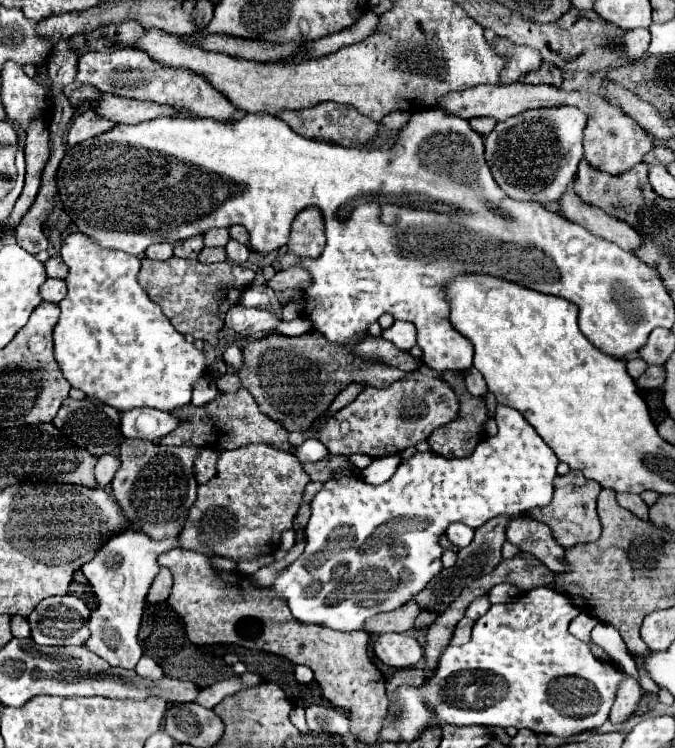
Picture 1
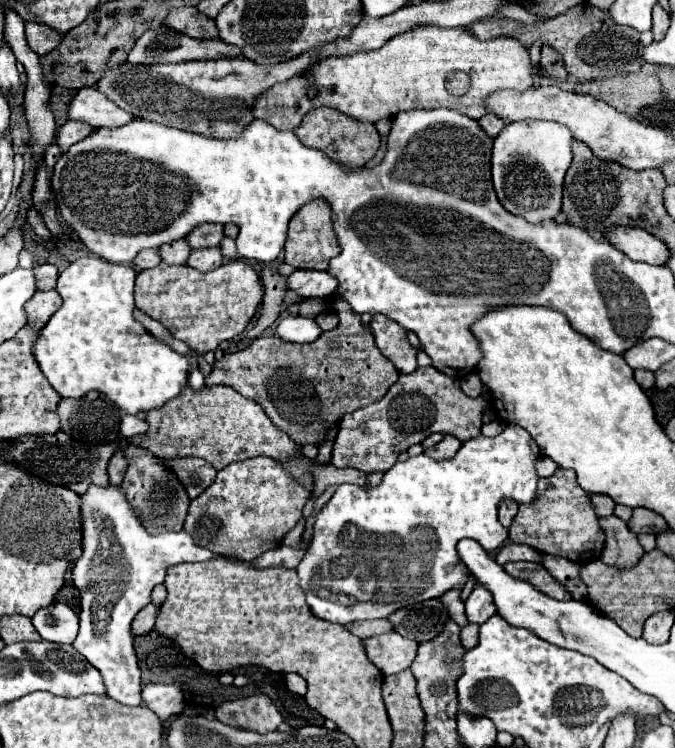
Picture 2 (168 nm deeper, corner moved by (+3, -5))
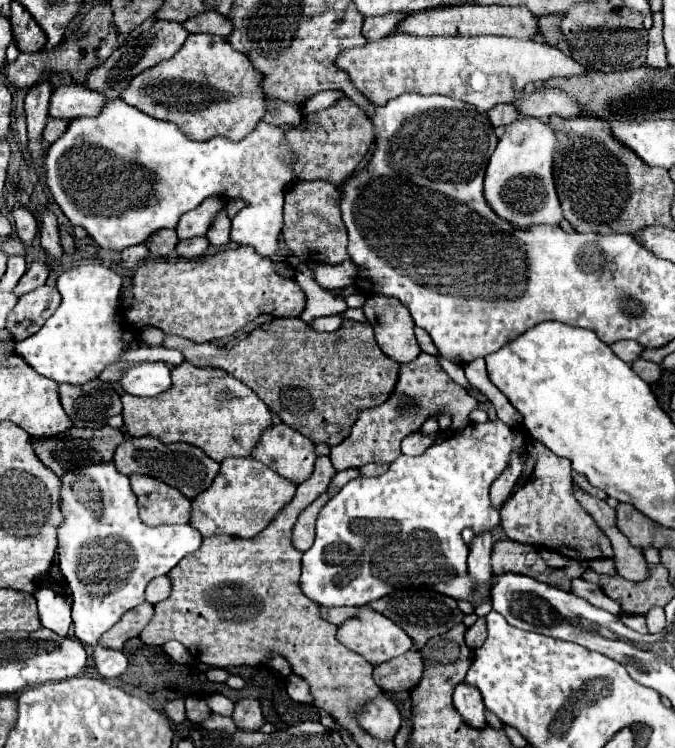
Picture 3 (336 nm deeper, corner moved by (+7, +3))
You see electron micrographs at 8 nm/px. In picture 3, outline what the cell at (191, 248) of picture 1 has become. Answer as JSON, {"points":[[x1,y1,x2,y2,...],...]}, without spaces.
{"points":[[161,230,161,232,155,232,153,236,149,236,147,246,149,246,149,252,153,258,167,258,173,254,177,242,179,242,179,238,177,238,175,230]]}

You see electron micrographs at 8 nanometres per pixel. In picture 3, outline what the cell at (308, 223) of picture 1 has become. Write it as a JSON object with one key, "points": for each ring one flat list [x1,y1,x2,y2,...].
{"points":[[297,180,285,192,285,226,283,242,295,258,307,264,339,264,349,258,347,254,347,230,339,212,341,192,337,186,317,180]]}

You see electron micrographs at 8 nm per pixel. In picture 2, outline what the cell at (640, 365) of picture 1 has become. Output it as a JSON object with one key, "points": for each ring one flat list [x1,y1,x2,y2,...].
{"points":[[635,370,635,380,643,388,651,388,655,384,655,374,649,370]]}

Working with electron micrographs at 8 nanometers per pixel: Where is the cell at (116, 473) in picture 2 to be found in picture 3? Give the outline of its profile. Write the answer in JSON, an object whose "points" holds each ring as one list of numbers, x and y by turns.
{"points":[[127,438,123,444,117,446,115,450,115,458,113,458,115,468,121,474,147,474,147,476,155,476,163,482,167,482,169,486,177,488,179,492,183,492,187,498,197,496,199,492,203,492,205,488,209,488,209,484,213,482,213,478,219,472,219,464,213,462,201,448,191,446,191,444,163,444,155,438]]}

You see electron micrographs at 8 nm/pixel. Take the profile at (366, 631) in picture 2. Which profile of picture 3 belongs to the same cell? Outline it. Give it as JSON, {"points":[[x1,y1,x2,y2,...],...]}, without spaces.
{"points":[[325,606,321,608,321,616,335,626,341,626,349,618,355,618,357,614,359,614,359,608,325,608]]}

